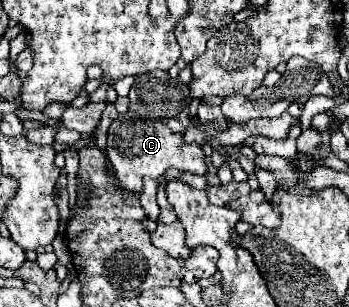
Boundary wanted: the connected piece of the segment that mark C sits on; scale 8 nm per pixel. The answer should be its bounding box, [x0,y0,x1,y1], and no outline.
[107,118,207,192]

